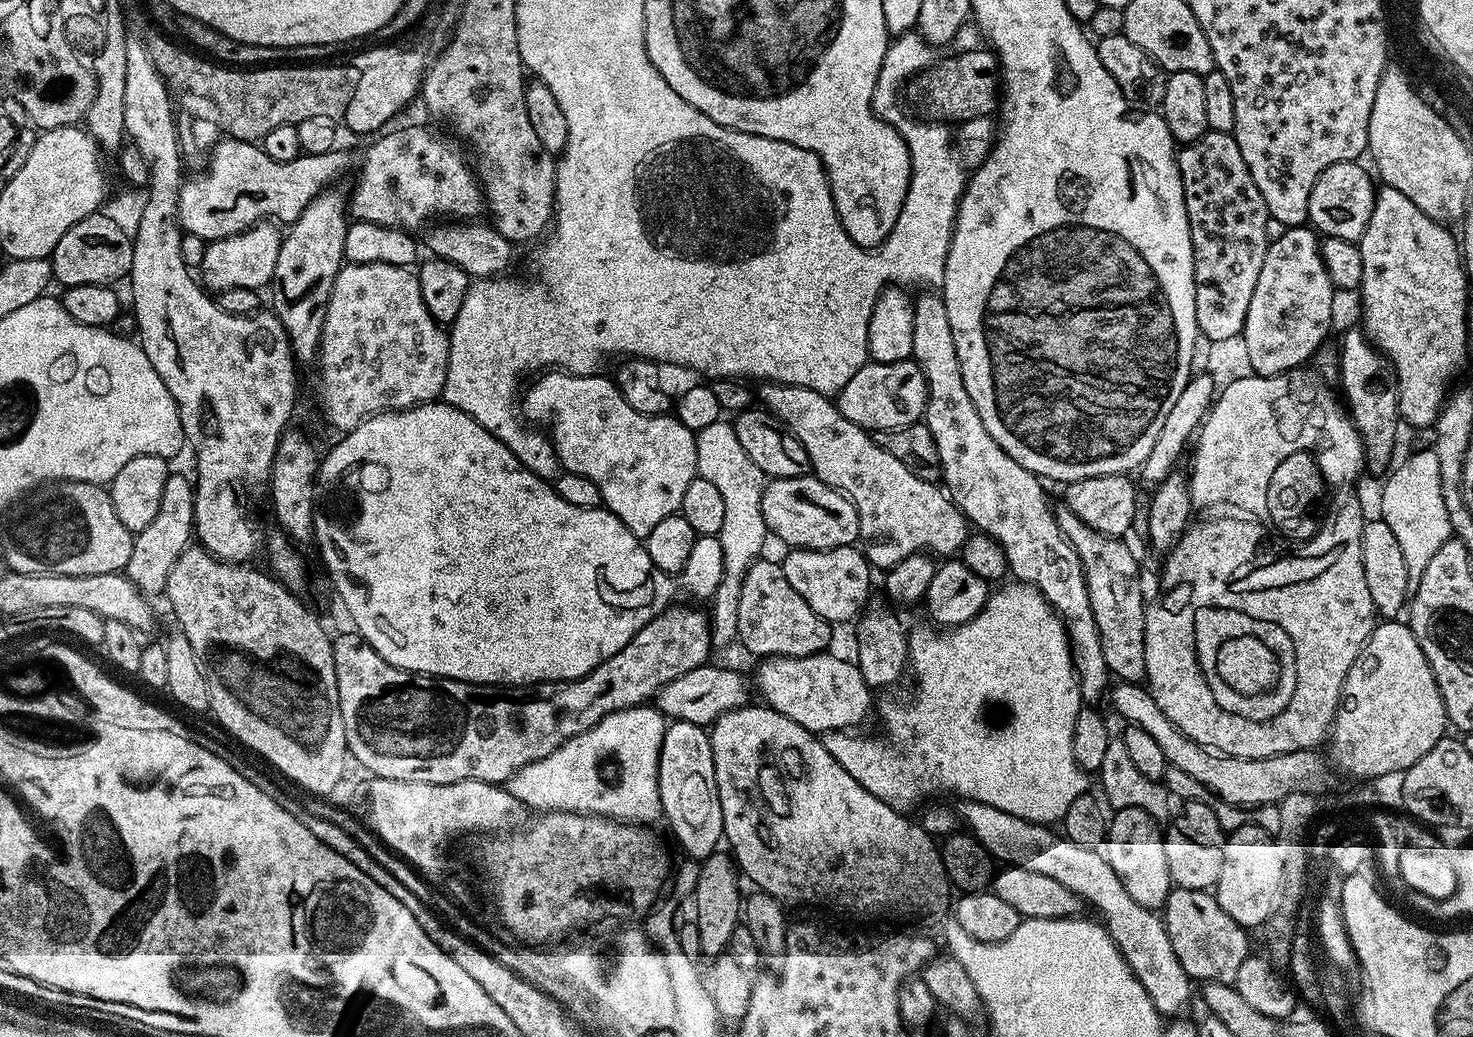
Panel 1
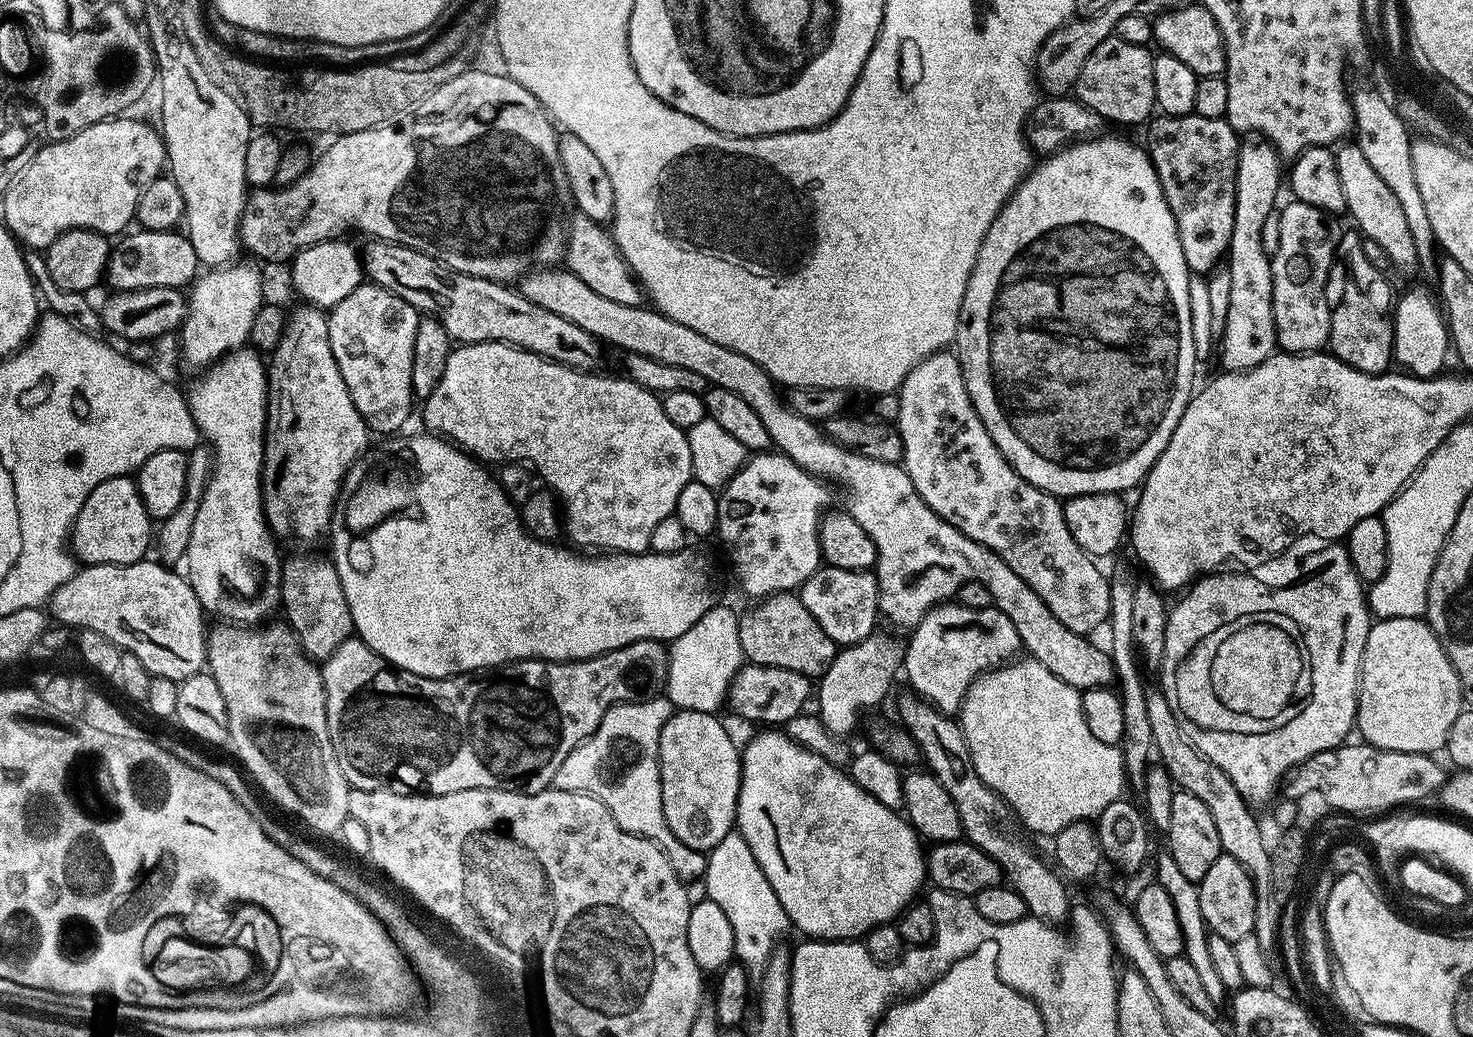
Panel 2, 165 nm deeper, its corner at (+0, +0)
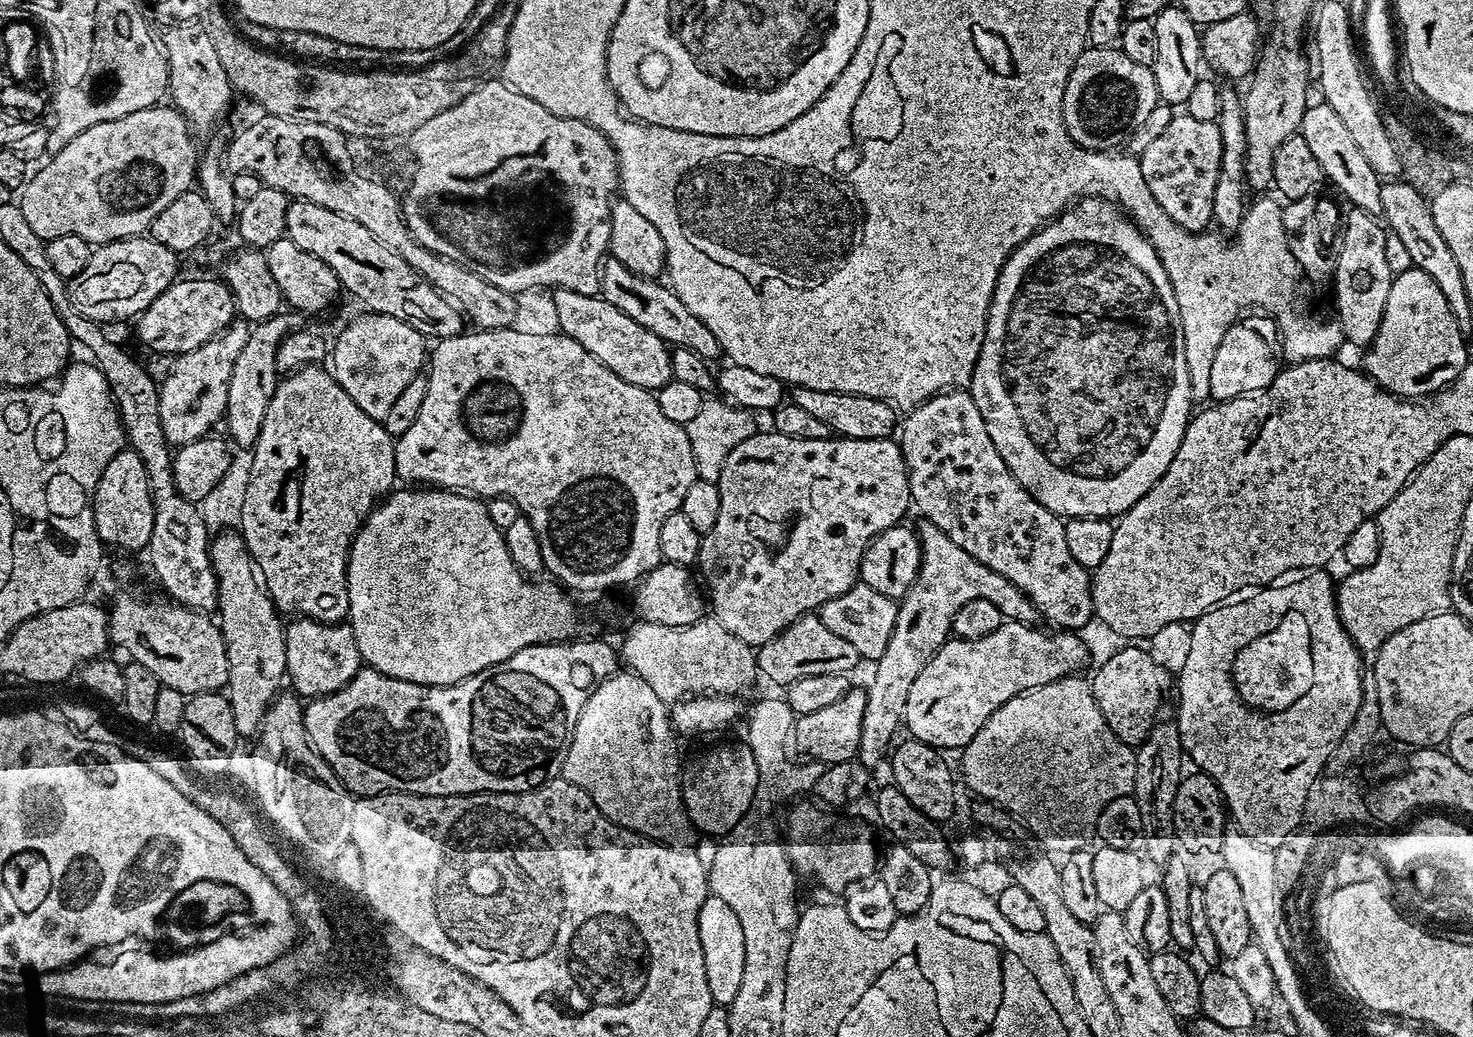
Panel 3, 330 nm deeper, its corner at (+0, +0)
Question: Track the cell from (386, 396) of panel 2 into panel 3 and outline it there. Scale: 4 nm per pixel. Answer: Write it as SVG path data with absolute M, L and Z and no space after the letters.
M370 311L363 315L350 321L341 330L336 345L331 345L330 371L363 412L383 422L398 394L406 390L415 376L421 375L426 364L426 338L404 320Z

